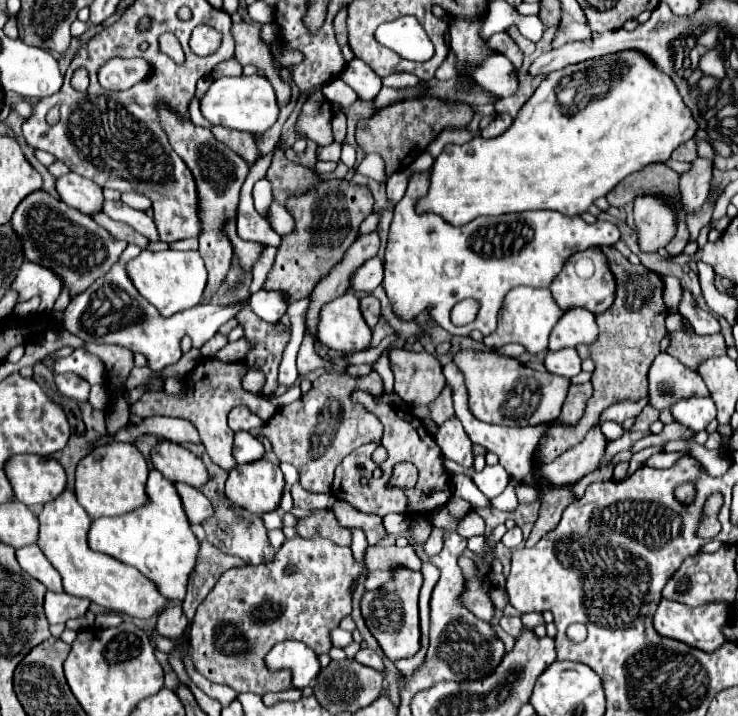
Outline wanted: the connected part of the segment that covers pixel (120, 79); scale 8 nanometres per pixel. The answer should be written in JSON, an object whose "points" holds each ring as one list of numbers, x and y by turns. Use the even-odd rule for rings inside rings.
{"points":[[113,58,105,62,99,72,99,84,107,90,127,90,149,74,149,64,141,58]]}

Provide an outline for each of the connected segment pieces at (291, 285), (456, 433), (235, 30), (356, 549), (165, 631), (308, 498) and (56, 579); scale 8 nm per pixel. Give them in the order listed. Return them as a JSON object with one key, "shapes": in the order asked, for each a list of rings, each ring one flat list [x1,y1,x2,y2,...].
{"shapes":[[[325,180,301,196,287,198,285,208,295,218,295,230,281,236,281,246,277,248,263,290,279,292,287,304,293,304,305,298,355,242,359,224,371,214,373,196,367,186,359,186,351,180]],[[449,418,439,426,435,442,443,450,445,458,451,458,465,468,473,466,473,442,467,438,457,418]],[[233,22,231,34,235,38,235,60,245,66,253,64,261,74,269,78,277,92,277,100,287,104,289,102,289,84,285,84,279,76,279,72,273,68,271,62,271,50,263,44,261,32,257,26,247,22]],[[351,528,351,534,353,534,353,544,351,544,351,550,353,550,353,556,355,560,363,560,363,550,367,546,367,540,365,540,365,534,359,530,359,528]],[[169,604,159,612,157,630,167,638,179,638,187,628,187,618,179,604]],[[293,484,291,486,291,494,293,494,293,504,297,508,305,508,305,510,315,510,315,508,331,508,333,502,337,500,333,494,313,494,303,490,301,484]],[[29,544,29,546,17,548,17,550,15,550,15,556,17,556,19,566,21,566,31,578,35,578,35,580,39,580,41,584,45,584,47,590,63,592,59,572,51,566,51,562,47,562,45,554,39,550,37,544]]]}

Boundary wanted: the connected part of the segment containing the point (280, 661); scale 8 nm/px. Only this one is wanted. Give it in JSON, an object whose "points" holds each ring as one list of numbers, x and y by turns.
{"points":[[279,642,275,648,269,650,267,658,267,668,271,672,279,672,279,670,289,670,291,672,291,688,303,690,311,684,311,680,315,680,315,676,319,674,319,662,317,656,311,648,307,648,301,642]]}

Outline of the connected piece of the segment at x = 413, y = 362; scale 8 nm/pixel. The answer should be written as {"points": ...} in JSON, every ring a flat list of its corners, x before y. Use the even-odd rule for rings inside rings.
{"points":[[391,348,389,350,389,364,395,374,395,392,413,408,433,402,445,386,441,362,425,350,423,352,409,352,403,348]]}

